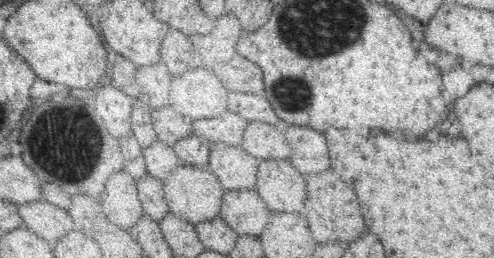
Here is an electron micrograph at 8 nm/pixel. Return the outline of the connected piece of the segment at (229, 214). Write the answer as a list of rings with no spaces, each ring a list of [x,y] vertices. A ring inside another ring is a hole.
[[[245,190],[245,200],[239,194],[239,200],[235,198],[235,204],[225,200],[223,210],[219,210],[219,215],[235,232],[239,234],[261,234],[265,226],[265,202],[257,192],[247,192]]]

